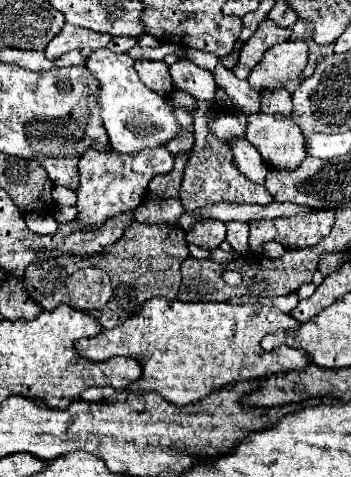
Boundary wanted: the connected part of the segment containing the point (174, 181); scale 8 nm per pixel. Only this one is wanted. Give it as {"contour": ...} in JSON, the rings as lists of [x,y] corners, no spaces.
{"contour":[[[190,151],[178,153],[176,155],[176,165],[174,165],[172,173],[168,173],[168,175],[156,175],[150,181],[148,195],[151,199],[179,197],[180,183],[182,183],[182,177],[184,177],[184,167],[186,167],[188,157],[190,157]]]}

